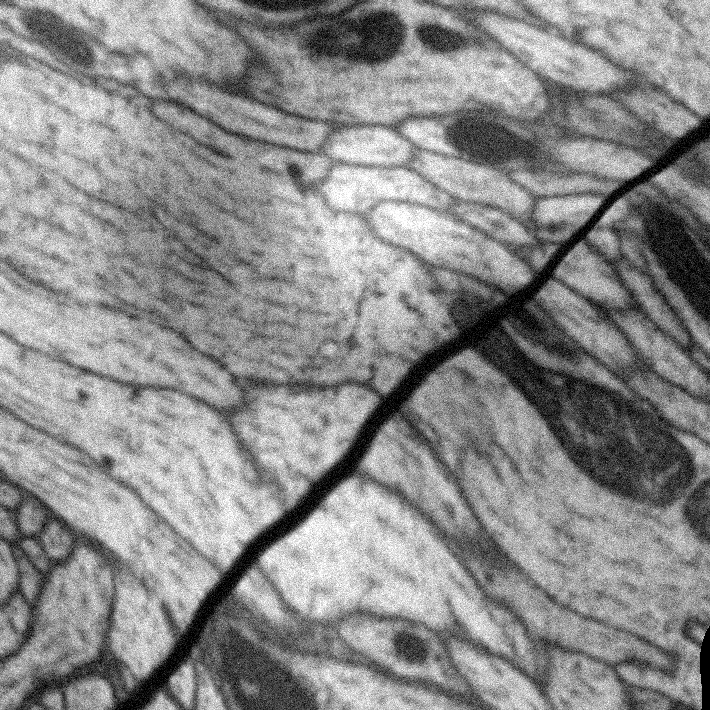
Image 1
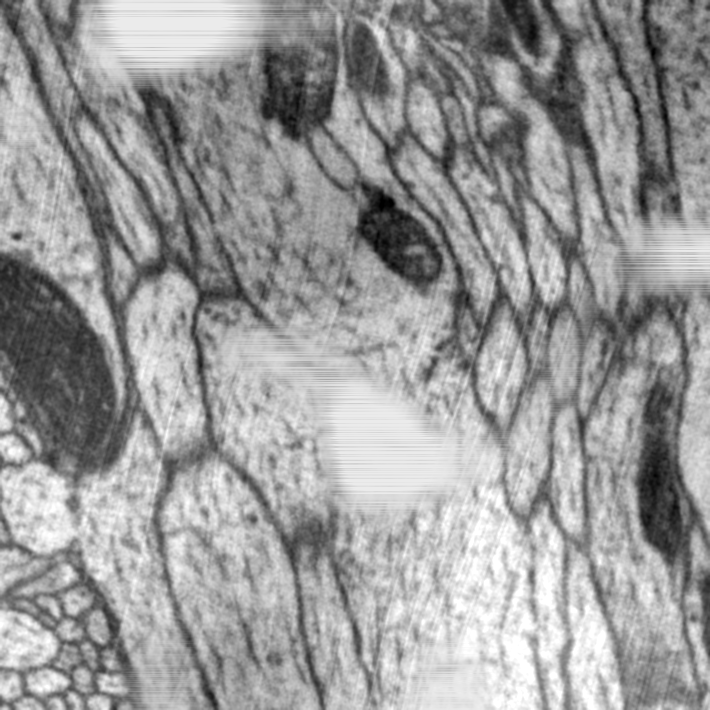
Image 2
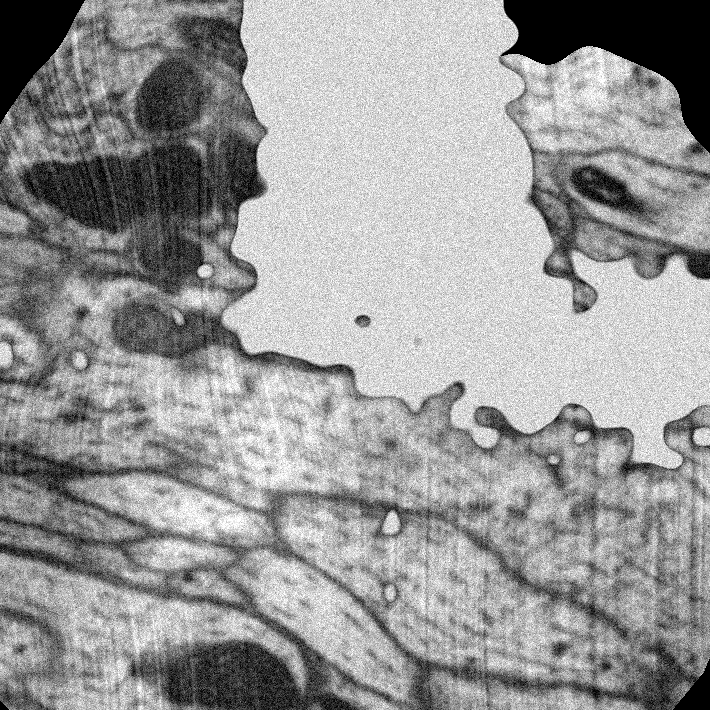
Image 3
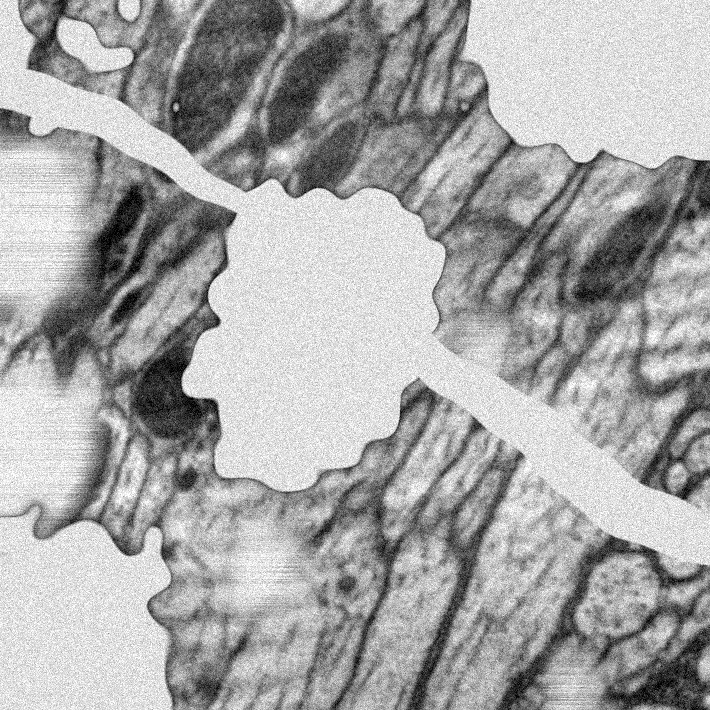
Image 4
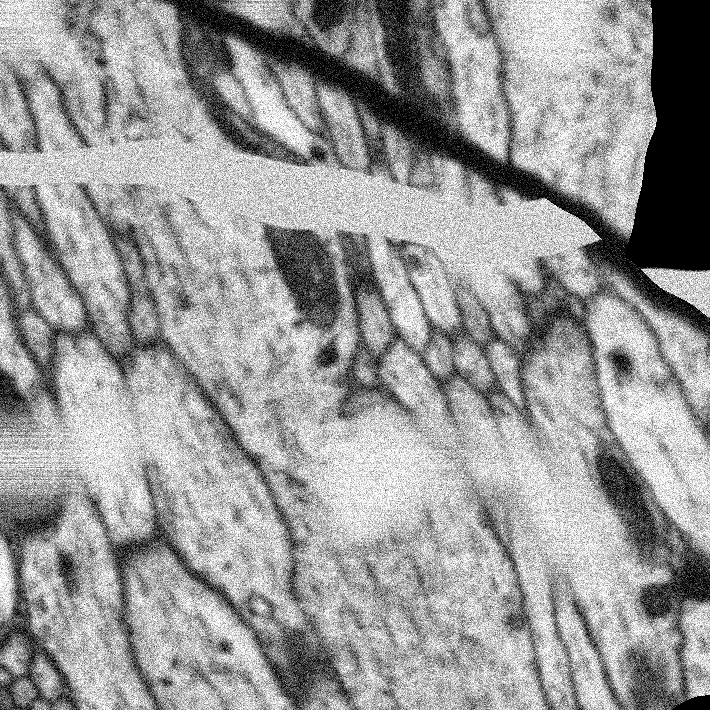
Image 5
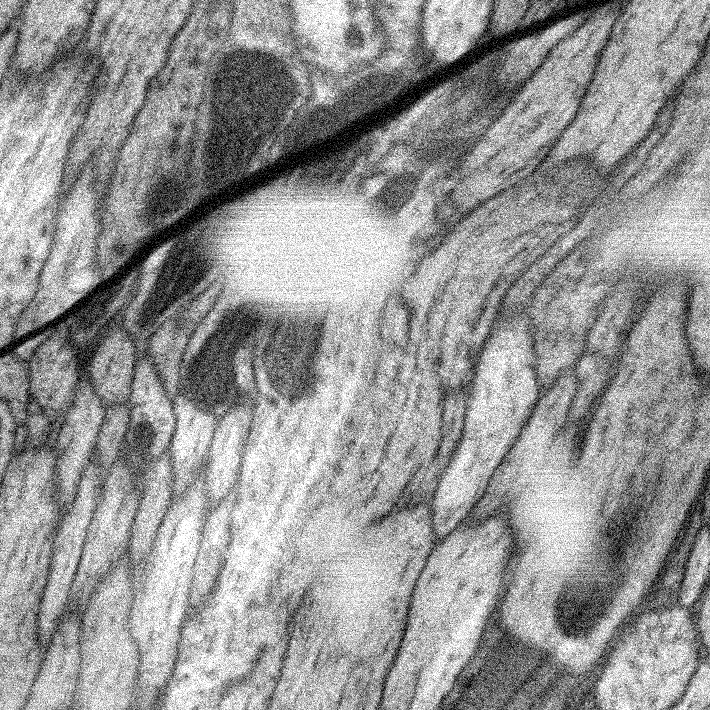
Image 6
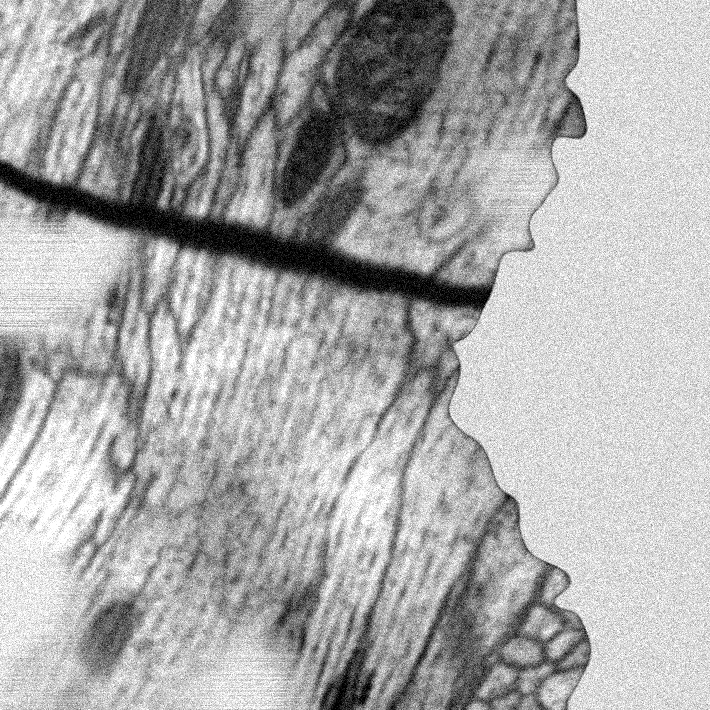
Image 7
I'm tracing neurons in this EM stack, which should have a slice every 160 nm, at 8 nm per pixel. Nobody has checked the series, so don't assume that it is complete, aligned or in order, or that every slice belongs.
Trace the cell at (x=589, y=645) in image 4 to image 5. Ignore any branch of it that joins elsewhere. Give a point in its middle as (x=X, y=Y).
(x=15, y=655)

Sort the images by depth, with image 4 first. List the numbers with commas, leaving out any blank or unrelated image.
4, 6, 3, 5, 2, 1, 7

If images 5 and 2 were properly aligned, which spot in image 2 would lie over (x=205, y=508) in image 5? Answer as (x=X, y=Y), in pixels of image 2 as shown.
(x=278, y=472)

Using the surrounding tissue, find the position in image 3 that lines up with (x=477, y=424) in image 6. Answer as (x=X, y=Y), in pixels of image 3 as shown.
(x=236, y=515)

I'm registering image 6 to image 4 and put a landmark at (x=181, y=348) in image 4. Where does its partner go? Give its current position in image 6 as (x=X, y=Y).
(x=224, y=343)

